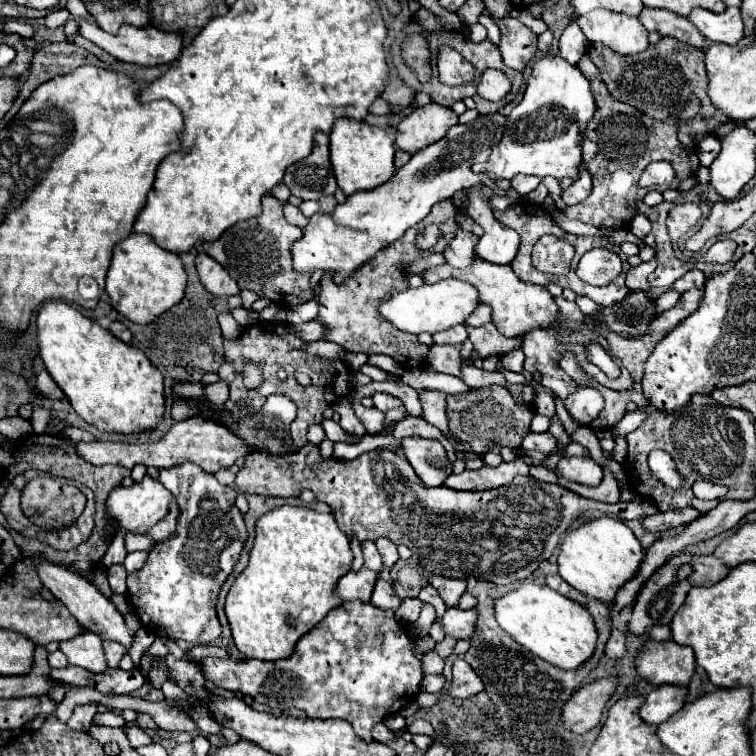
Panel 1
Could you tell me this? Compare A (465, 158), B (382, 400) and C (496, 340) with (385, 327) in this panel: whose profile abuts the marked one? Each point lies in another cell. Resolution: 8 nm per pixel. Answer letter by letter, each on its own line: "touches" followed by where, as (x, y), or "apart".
A: touches (366, 262)
B: apart
C: apart

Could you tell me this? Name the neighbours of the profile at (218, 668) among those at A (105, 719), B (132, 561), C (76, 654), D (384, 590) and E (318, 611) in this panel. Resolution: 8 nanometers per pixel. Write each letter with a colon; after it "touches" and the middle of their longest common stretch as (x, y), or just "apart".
A: apart
B: apart
C: apart
D: touches (380, 607)
E: touches (296, 642)

